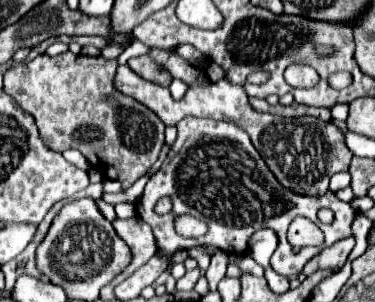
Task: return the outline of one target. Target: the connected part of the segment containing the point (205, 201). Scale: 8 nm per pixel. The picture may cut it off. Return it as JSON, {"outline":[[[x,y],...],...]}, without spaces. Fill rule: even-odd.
{"outline":[[[188,118],[188,120],[182,120],[182,122],[178,122],[176,124],[176,128],[178,128],[178,138],[176,138],[176,142],[170,146],[170,152],[168,152],[168,158],[164,160],[164,164],[162,164],[162,168],[158,170],[158,172],[154,172],[152,174],[152,178],[150,178],[150,182],[146,184],[146,188],[144,188],[144,194],[142,194],[142,198],[138,200],[138,206],[136,206],[136,212],[138,212],[138,216],[146,222],[146,224],[150,224],[150,228],[154,230],[154,238],[156,238],[156,246],[157,252],[163,252],[165,254],[174,254],[176,250],[188,250],[190,246],[200,246],[200,244],[208,244],[208,246],[214,246],[214,248],[220,248],[220,250],[224,250],[224,252],[228,252],[228,254],[244,254],[246,252],[246,248],[248,248],[248,238],[256,232],[256,230],[260,230],[260,228],[272,228],[276,234],[278,234],[278,248],[276,248],[276,252],[272,254],[272,270],[274,272],[278,272],[278,274],[284,274],[284,276],[298,276],[300,272],[302,272],[302,268],[304,268],[304,264],[308,262],[308,260],[312,260],[322,248],[326,248],[326,246],[332,246],[334,242],[338,242],[338,240],[342,240],[342,238],[346,238],[346,236],[350,236],[352,232],[350,232],[350,226],[352,226],[352,220],[354,220],[354,210],[352,210],[352,206],[348,204],[348,202],[342,202],[342,200],[338,200],[336,196],[334,196],[334,192],[326,192],[324,196],[302,196],[302,194],[296,194],[296,192],[292,192],[292,190],[288,190],[288,188],[284,188],[276,178],[274,178],[274,174],[268,170],[268,166],[264,164],[264,160],[262,160],[262,156],[256,152],[256,148],[252,146],[252,142],[250,142],[250,138],[246,136],[246,132],[242,132],[236,124],[230,124],[230,122],[210,122],[210,120],[192,120],[192,118]],[[162,196],[170,196],[172,198],[172,202],[174,202],[174,208],[172,208],[172,212],[170,214],[166,214],[166,216],[158,216],[156,212],[154,212],[154,204],[162,198]],[[320,208],[330,208],[332,212],[334,212],[334,222],[330,222],[330,224],[322,224],[318,218],[316,218],[316,212],[320,210]],[[180,214],[190,214],[190,216],[196,216],[196,218],[200,218],[200,220],[204,220],[208,226],[210,226],[210,230],[208,230],[208,234],[206,236],[202,236],[202,238],[182,238],[182,236],[178,236],[176,234],[176,230],[174,230],[174,218],[176,216],[180,216]],[[296,216],[304,216],[304,218],[308,218],[308,220],[312,220],[324,234],[326,234],[326,242],[324,242],[324,246],[320,246],[318,248],[318,252],[316,252],[316,248],[304,248],[302,252],[298,252],[298,254],[292,254],[292,248],[290,248],[290,244],[288,244],[288,240],[286,240],[286,230],[288,230],[288,226],[290,226],[290,222],[296,218]]]}

